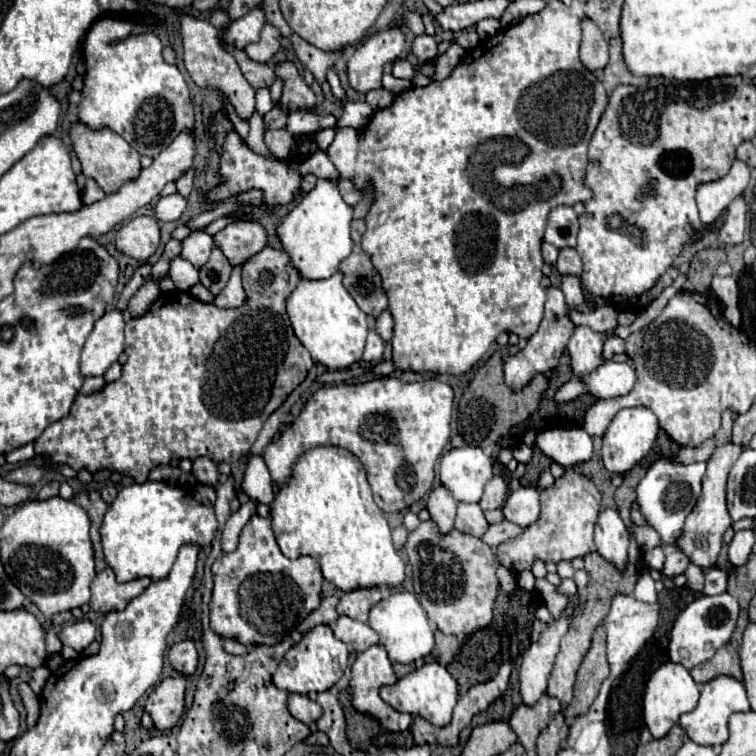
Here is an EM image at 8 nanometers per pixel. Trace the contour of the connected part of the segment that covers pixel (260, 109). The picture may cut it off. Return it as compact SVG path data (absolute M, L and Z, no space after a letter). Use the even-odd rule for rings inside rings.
M267 87L256 90L256 111L260 115L265 115L273 107L273 101Z

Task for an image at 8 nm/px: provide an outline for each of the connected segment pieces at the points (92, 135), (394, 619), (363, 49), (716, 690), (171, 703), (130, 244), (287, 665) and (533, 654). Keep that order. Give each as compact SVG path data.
M73 123L71 125L71 141L73 141L73 151L77 153L77 159L81 161L81 169L85 177L91 177L97 181L97 185L107 193L119 191L119 187L131 179L139 177L141 163L139 163L139 153L129 147L129 143L119 137L117 133L109 129L93 131L83 123Z
M397 591L389 599L377 603L369 613L369 625L379 635L379 641L387 649L391 661L413 663L417 659L427 657L435 647L427 613L421 607L421 603L415 599L415 595L409 591Z
M397 25L367 37L355 49L355 53L347 63L347 77L351 87L359 93L381 89L383 63L395 61L401 55L403 47L405 47L405 35Z
M715 677L709 683L701 685L701 697L699 697L697 707L691 713L685 713L679 719L679 725L685 729L685 733L689 735L691 741L695 741L699 745L715 747L715 745L723 745L729 737L729 733L727 733L729 715L737 713L737 711L747 711L747 709L749 709L749 701L747 701L743 683L739 683L731 677Z
M167 677L163 679L145 703L145 711L151 715L159 731L169 731L177 725L185 707L185 679Z
M147 215L131 219L115 235L117 249L137 261L147 261L157 251L159 243L161 243L159 225L153 217Z
M317 625L309 633L305 633L303 639L285 653L283 663L279 663L271 681L275 683L275 687L289 693L315 695L315 693L331 689L341 679L343 669L347 667L347 659L349 659L347 645L333 635L329 625Z
M567 609L567 613L559 621L551 623L541 633L539 641L533 643L523 653L523 663L519 667L519 681L521 681L523 703L527 703L529 707L531 703L537 703L537 699L547 691L547 679L551 675L555 657L559 653L559 643L567 633L569 615L571 615L571 609Z

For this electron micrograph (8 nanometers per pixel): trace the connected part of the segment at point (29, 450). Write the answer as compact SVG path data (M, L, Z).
M31 442L7 453L6 459L9 463L26 462L33 458L34 454L34 443Z

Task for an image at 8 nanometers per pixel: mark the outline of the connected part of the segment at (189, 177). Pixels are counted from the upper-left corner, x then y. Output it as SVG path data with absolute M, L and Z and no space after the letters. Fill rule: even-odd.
M189 169L179 181L177 181L177 193L181 195L181 197L189 197L189 193L191 193L191 189L193 189L193 169Z

